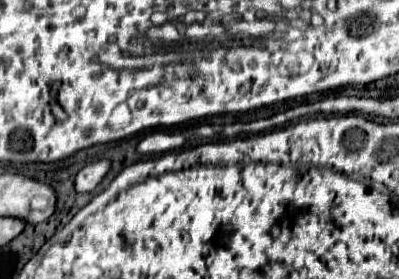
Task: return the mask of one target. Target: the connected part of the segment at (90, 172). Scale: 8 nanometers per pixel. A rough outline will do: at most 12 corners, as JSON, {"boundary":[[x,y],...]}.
{"boundary":[[107,158],[87,164],[75,190],[93,192],[111,170]]}

